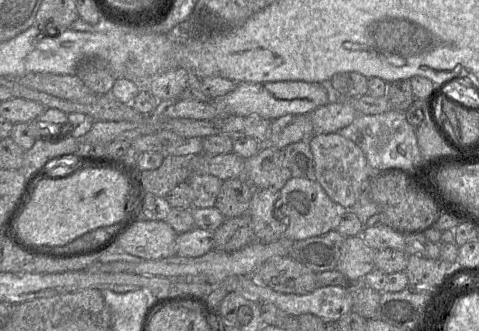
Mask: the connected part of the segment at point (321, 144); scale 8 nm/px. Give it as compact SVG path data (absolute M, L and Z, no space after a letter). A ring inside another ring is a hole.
M338 133L313 134L307 142L314 159L315 180L341 209L352 207L366 189L371 176L371 168L363 151L353 141Z

